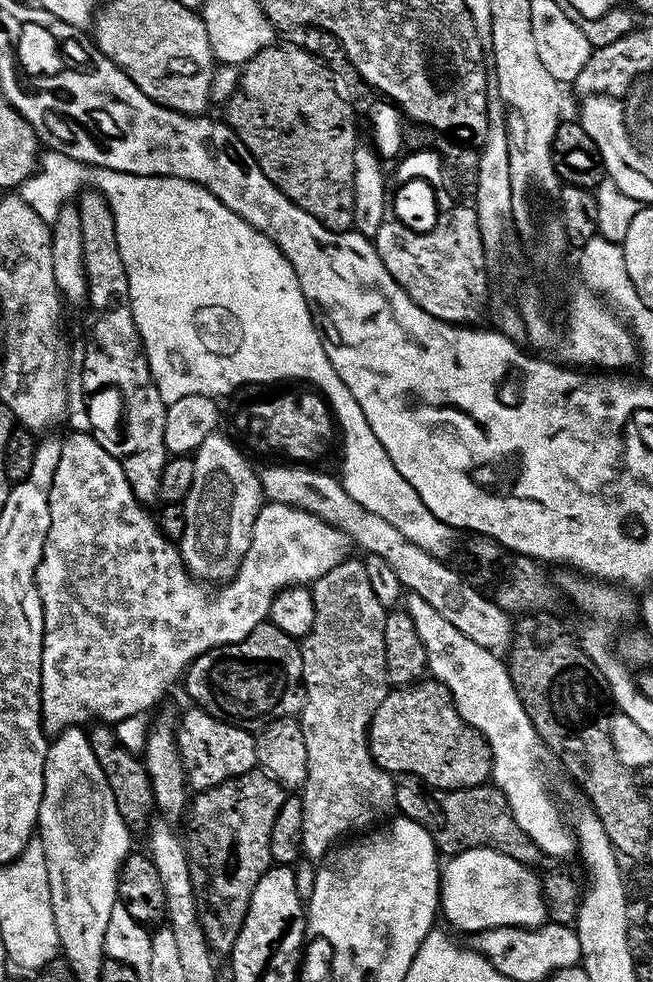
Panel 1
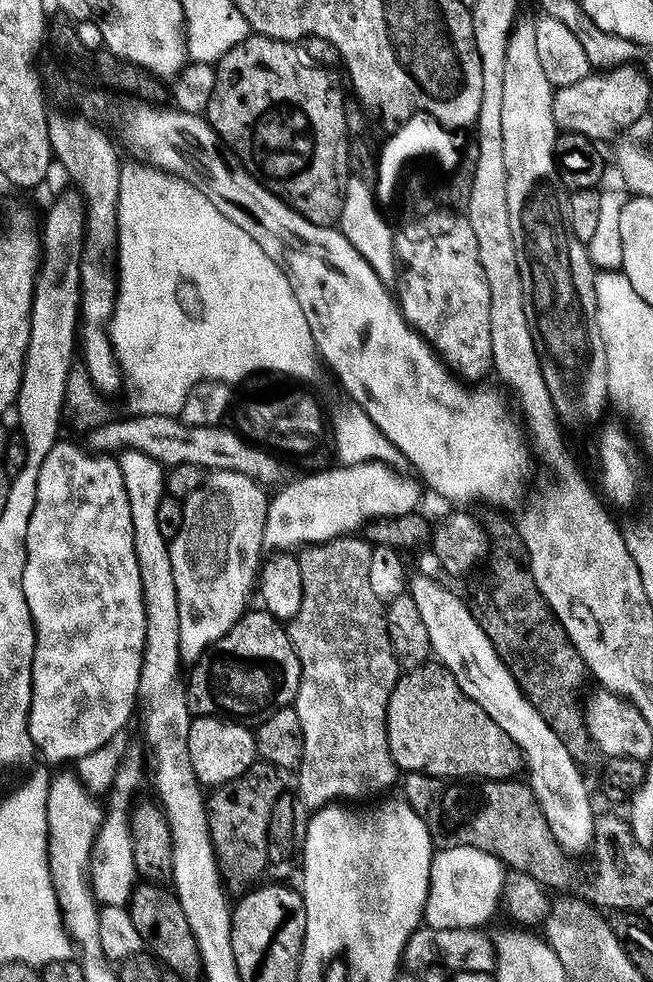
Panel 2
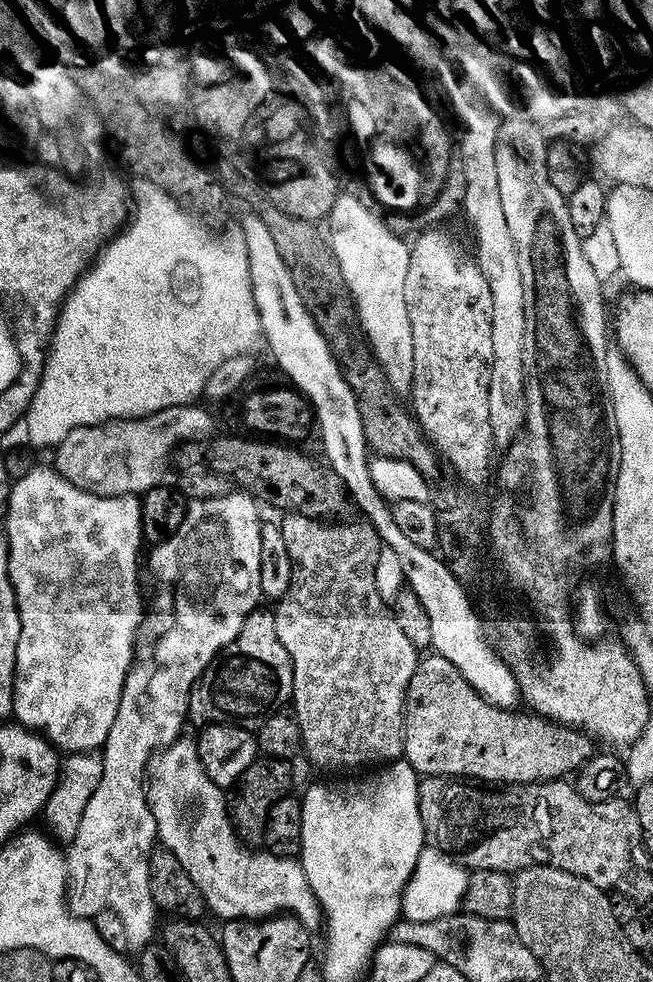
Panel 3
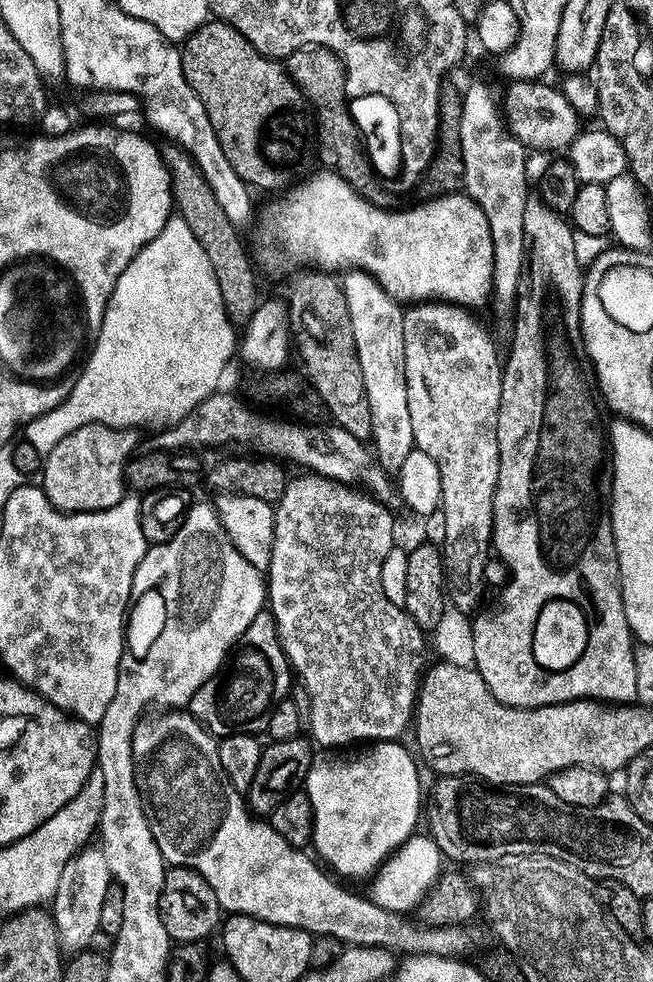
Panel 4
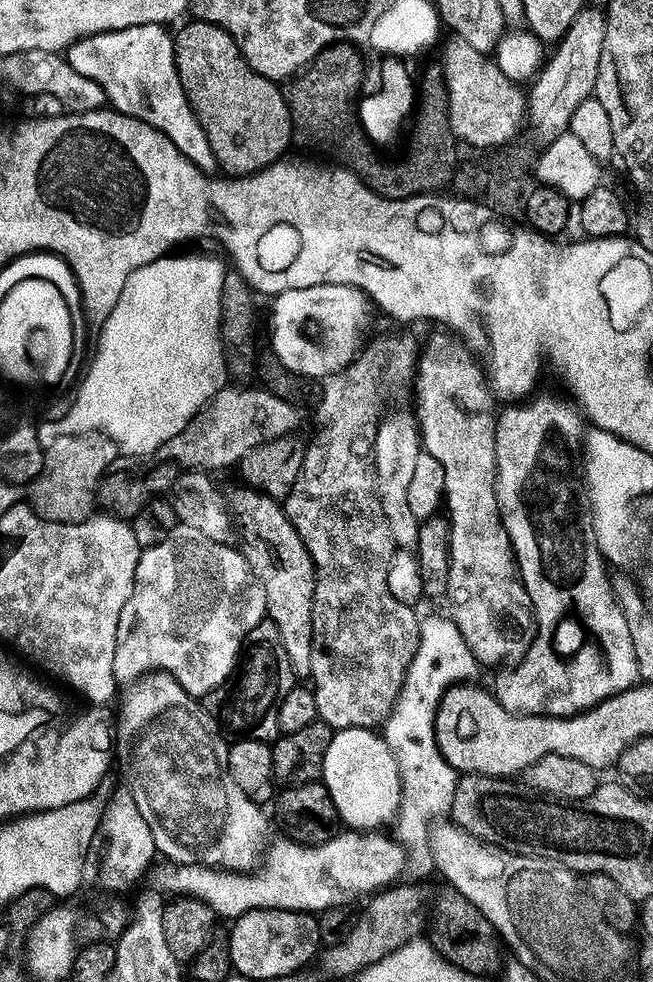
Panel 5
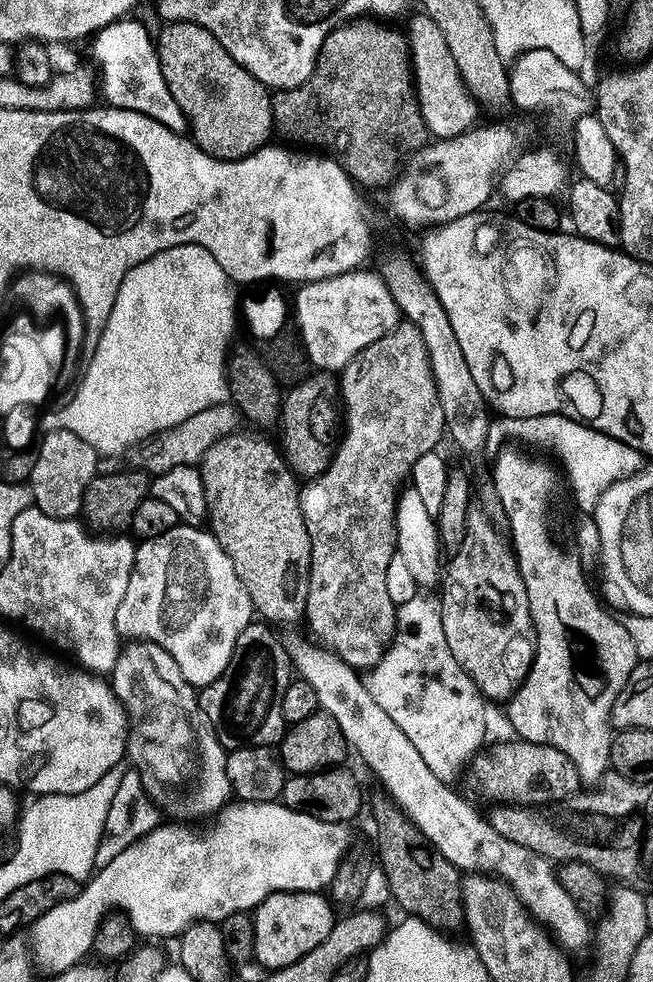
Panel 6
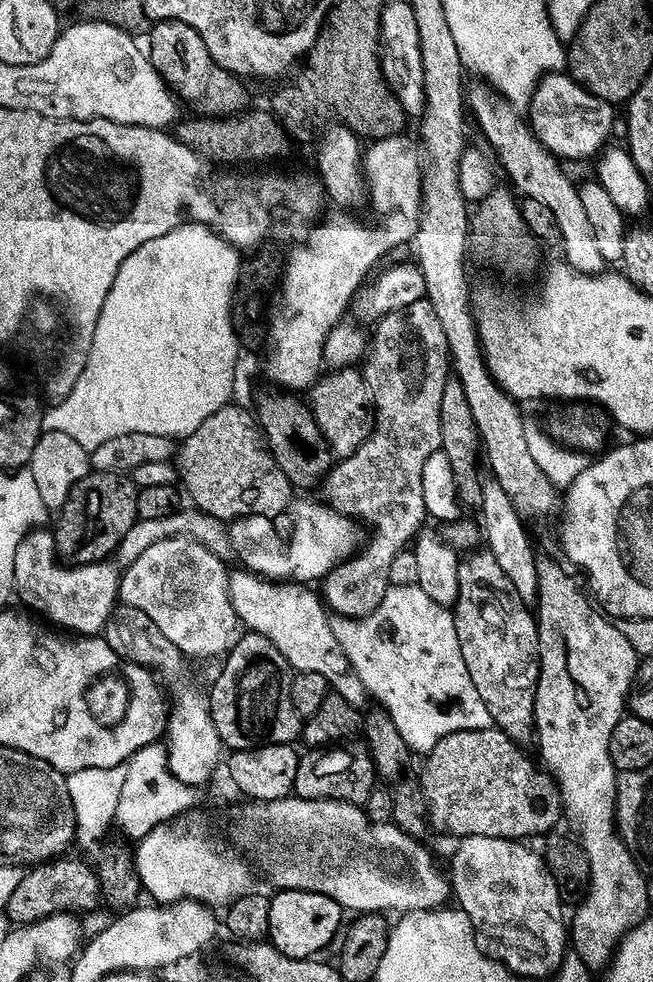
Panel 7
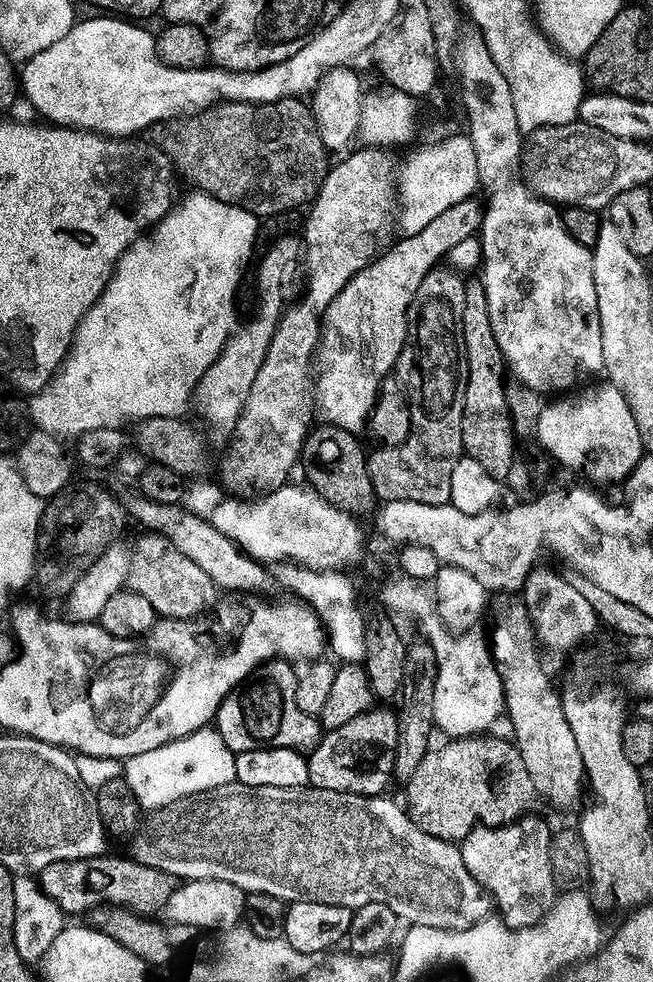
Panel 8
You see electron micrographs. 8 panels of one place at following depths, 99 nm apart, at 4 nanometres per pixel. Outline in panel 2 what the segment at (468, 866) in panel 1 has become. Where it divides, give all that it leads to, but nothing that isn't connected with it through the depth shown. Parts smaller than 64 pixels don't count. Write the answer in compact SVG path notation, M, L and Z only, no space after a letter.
M474 846L441 848L433 855L423 923L430 928L480 928L501 907L506 865Z

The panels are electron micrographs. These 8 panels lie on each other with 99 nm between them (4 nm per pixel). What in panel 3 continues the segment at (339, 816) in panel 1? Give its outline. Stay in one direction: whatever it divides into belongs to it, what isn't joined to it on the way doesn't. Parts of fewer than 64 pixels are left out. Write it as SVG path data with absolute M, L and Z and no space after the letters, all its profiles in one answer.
M289 511L285 520L279 521L282 538L286 542L286 550L292 563L292 577L286 594L275 605L274 626L278 626L278 639L286 646L286 654L290 654L292 663L292 699L291 711L298 718L298 726L302 730L302 752L308 755L308 760L316 768L325 768L328 772L336 772L339 768L360 768L363 764L380 766L385 762L399 760L404 754L404 718L410 678L414 678L414 670L418 659L418 649L410 638L398 626L396 614L392 611L389 601L378 594L378 586L374 586L374 565L378 563L378 554L382 547L380 535L371 524L357 518L353 524L336 524L340 522L325 522L323 519L304 517L302 514Z

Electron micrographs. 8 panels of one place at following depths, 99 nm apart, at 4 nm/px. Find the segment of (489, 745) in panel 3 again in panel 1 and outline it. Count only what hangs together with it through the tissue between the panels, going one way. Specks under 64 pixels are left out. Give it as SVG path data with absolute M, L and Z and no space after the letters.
M435 678L418 680L414 684L393 687L382 698L368 727L368 749L382 770L393 774L416 776L429 788L454 790L473 788L485 783L492 775L492 752L477 728L471 728L458 714L452 695Z

